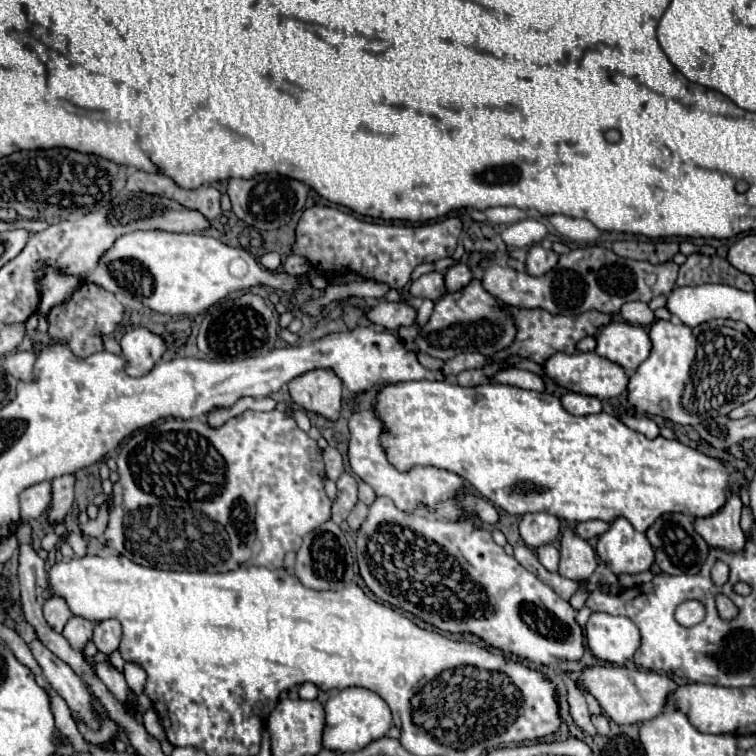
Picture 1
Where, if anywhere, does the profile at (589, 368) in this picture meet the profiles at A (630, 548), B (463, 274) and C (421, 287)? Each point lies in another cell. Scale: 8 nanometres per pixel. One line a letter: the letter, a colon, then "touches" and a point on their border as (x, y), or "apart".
A: apart
B: apart
C: apart

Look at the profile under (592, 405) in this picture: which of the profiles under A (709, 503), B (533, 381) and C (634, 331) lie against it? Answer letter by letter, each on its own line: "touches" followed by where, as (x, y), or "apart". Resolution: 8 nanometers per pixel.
A: touches (576, 414)
B: apart
C: apart

